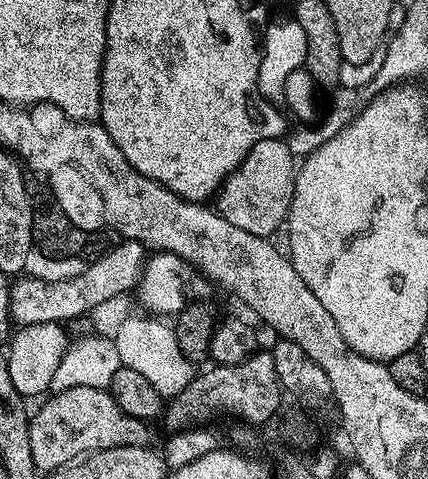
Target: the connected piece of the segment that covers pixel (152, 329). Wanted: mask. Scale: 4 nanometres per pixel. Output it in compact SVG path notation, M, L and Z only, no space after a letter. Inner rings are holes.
M145 313L140 314L123 320L117 327L115 342L119 361L123 367L135 369L135 373L140 373L144 379L151 381L151 385L155 385L162 397L165 397L165 387L169 387L169 397L172 397L192 381L195 364L183 357L183 349L179 349L179 341L175 341L175 333L168 322Z

